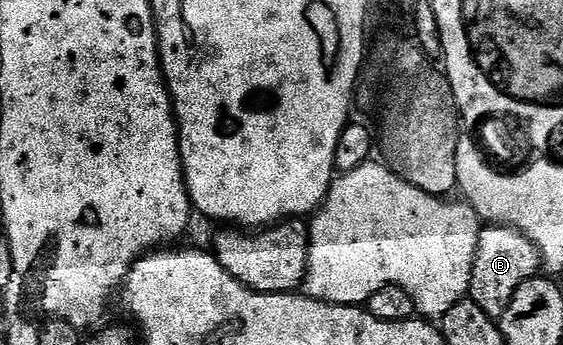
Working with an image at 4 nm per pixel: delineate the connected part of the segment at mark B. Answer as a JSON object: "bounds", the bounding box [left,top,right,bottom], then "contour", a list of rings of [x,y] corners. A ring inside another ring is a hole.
{"bounds":[468,227,540,322],"contour":[[[481,227],[468,296],[478,306],[482,306],[482,310],[486,310],[491,320],[498,322],[502,314],[506,314],[506,306],[510,306],[518,286],[533,279],[540,271],[539,250],[522,233],[507,227]]]}

